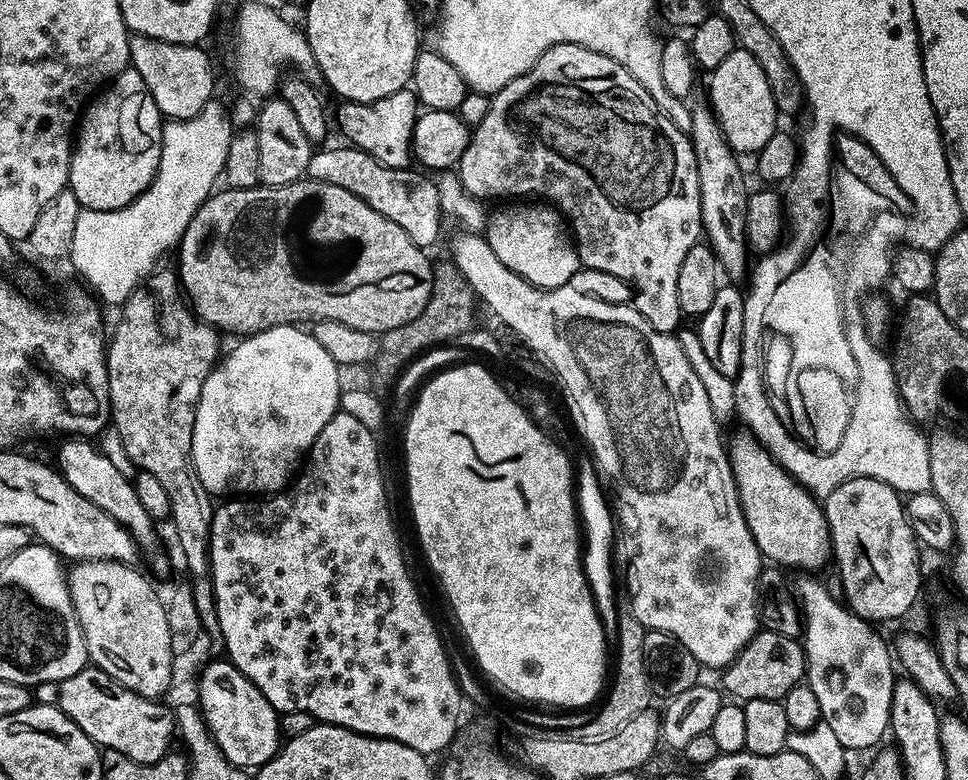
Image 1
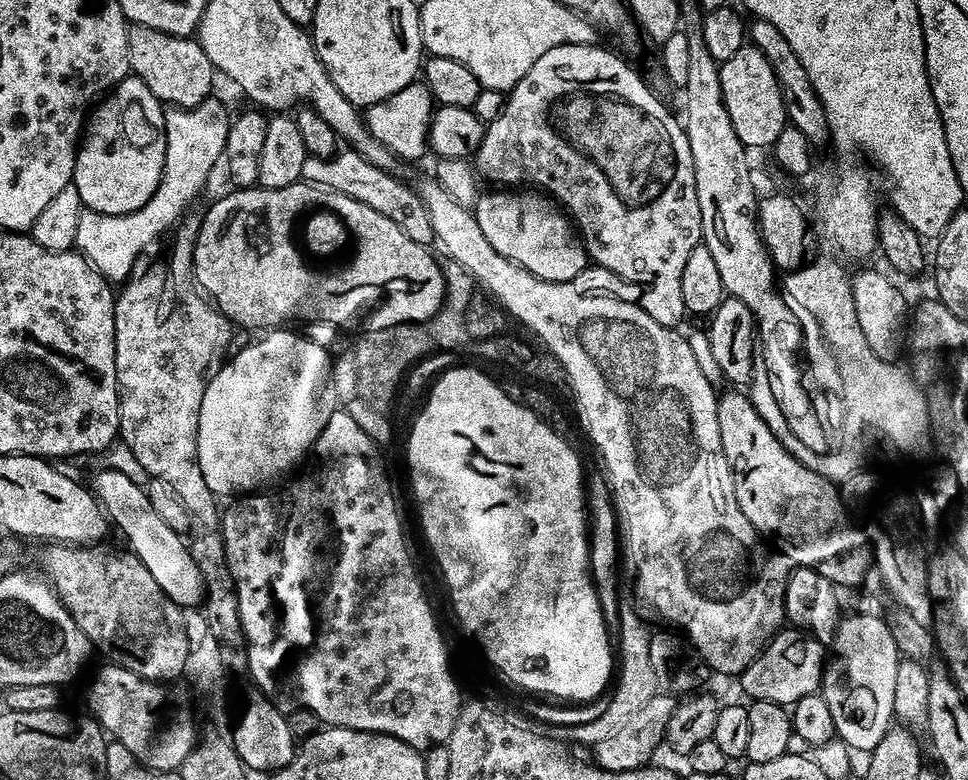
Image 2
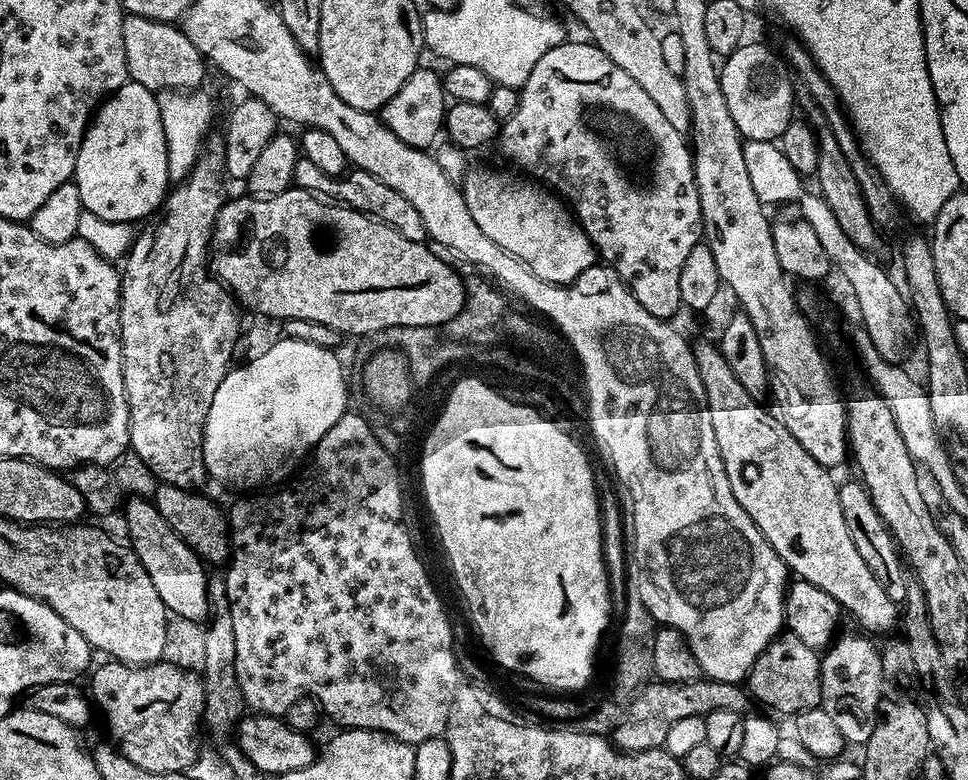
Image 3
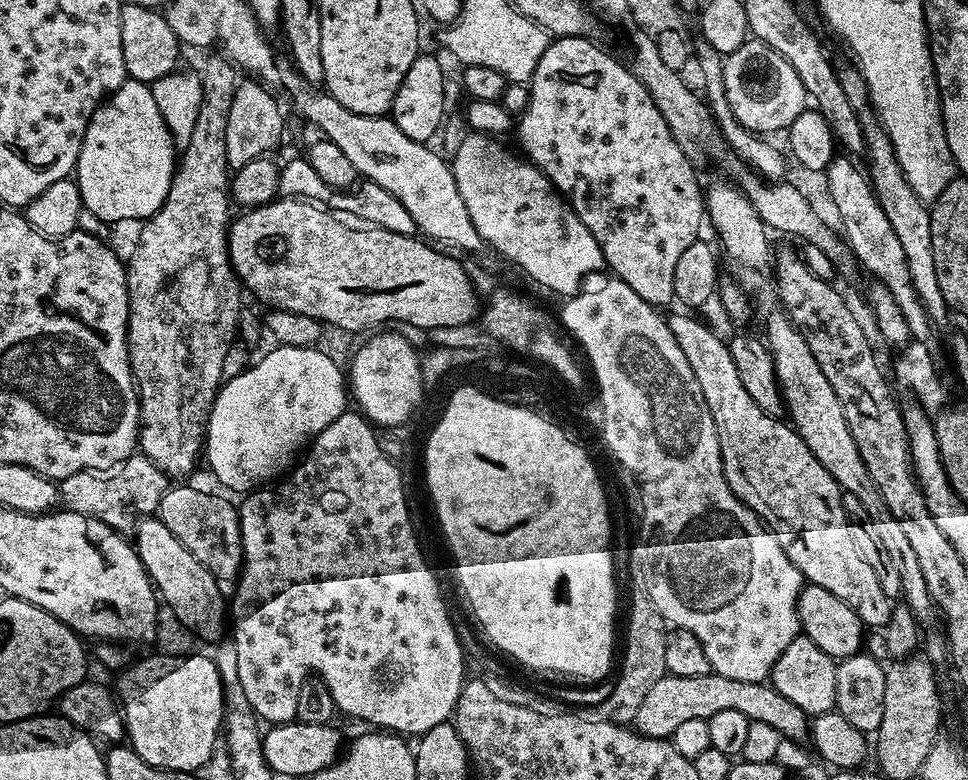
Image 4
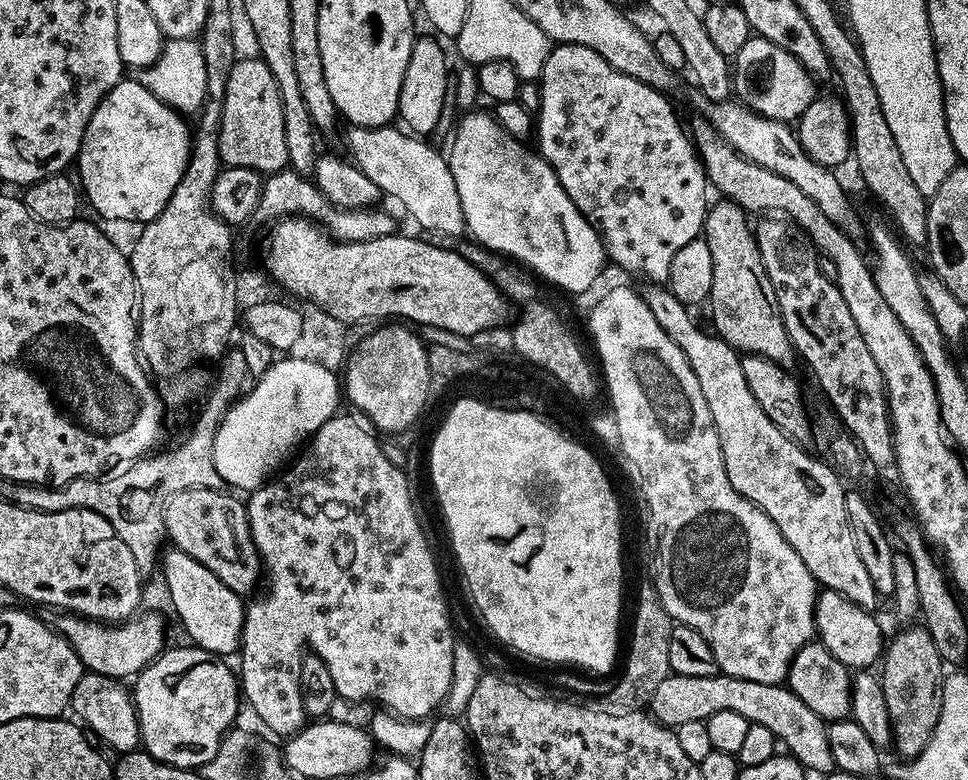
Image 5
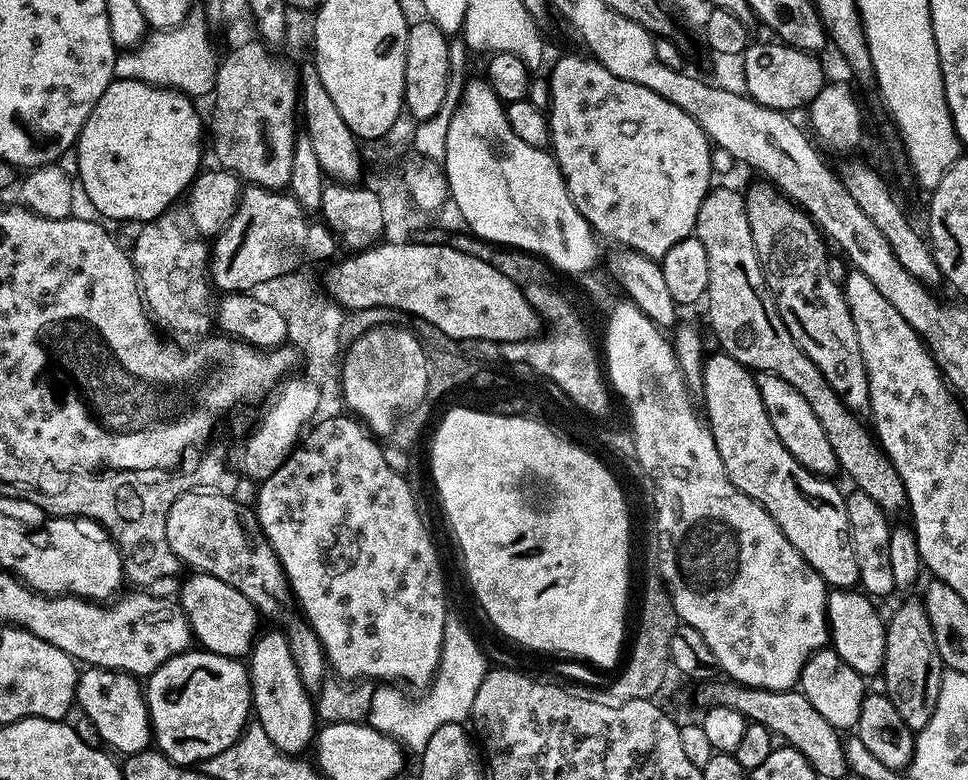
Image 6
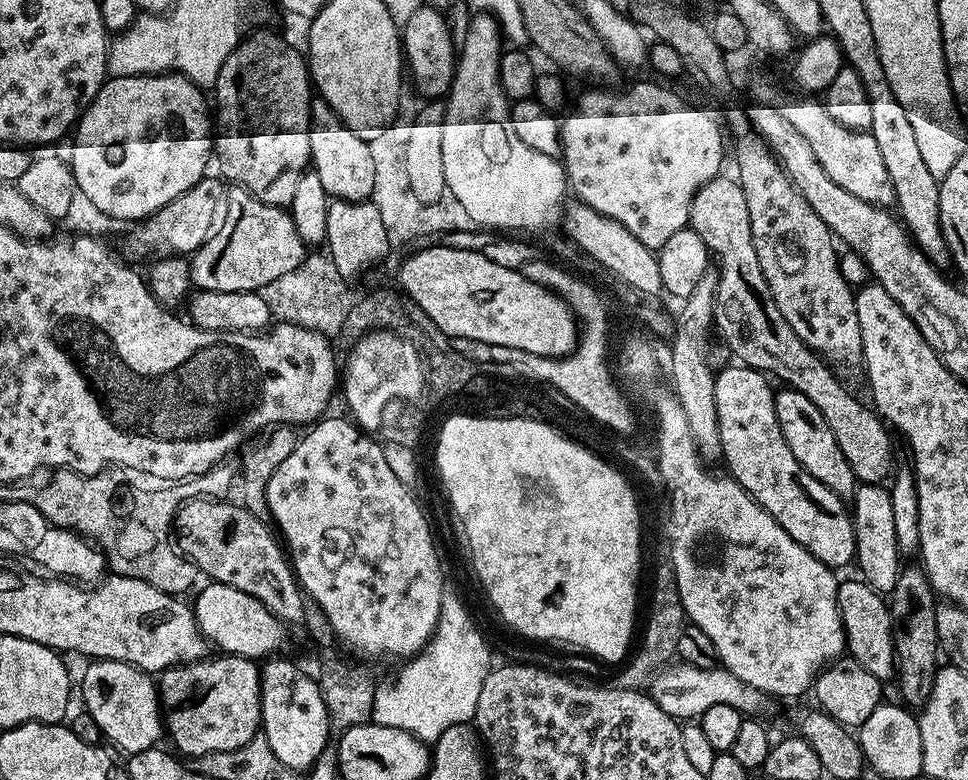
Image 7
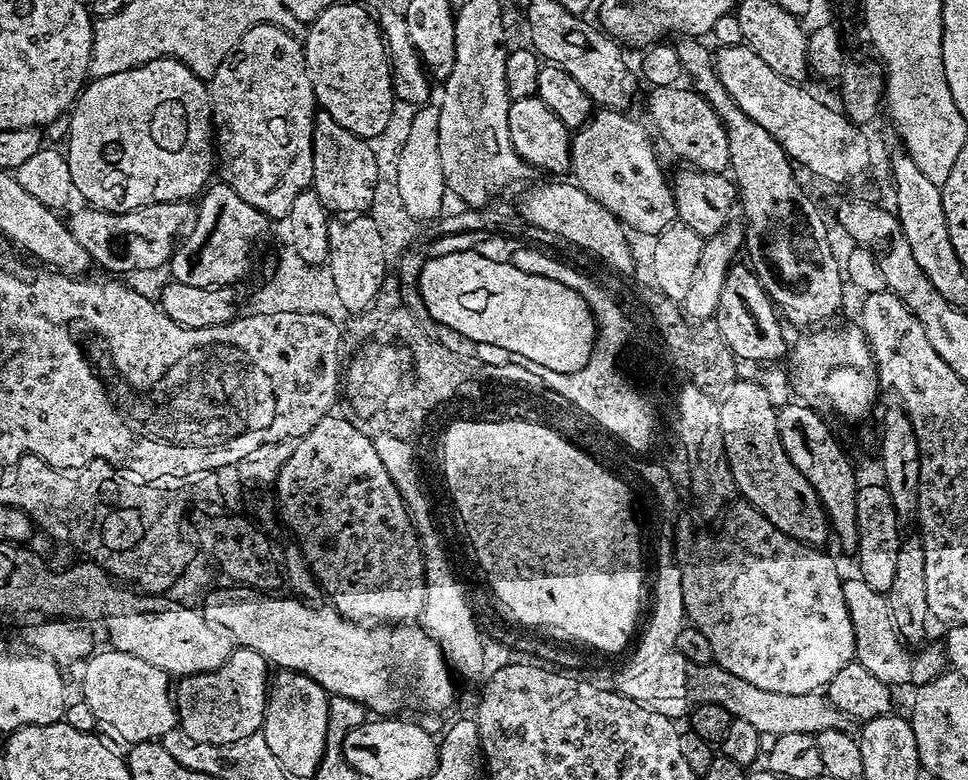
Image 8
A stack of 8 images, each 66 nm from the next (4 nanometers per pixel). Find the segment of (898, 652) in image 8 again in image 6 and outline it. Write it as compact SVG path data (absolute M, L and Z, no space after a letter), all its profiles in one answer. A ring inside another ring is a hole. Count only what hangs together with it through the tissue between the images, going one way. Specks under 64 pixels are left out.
M831 589L828 593L827 614L833 651L865 678L877 677L884 667L886 622L876 612L874 604L867 593L857 589Z

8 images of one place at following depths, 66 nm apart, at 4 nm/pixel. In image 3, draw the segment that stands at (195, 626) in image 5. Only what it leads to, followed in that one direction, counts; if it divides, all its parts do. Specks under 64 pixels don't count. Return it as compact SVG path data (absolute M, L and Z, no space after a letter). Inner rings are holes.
M133 496L127 503L124 508L124 524L128 527L129 536L127 539L132 551L142 562L146 574L150 574L150 582L154 582L154 587L158 589L158 598L162 598L169 613L199 622L207 621L210 616L210 580L209 577L204 577L205 565L200 557L182 537L170 530L170 526L166 526L166 518L158 514L151 499Z

